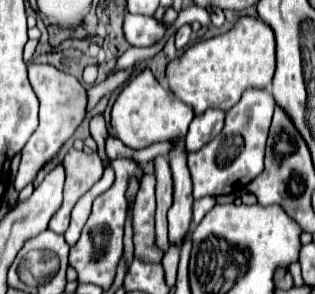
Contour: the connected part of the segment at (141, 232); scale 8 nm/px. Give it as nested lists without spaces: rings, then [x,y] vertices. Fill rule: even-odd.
[[[143,175],[141,187],[135,197],[133,207],[133,241],[135,257],[157,263],[163,259],[163,253],[155,247],[155,177]]]

